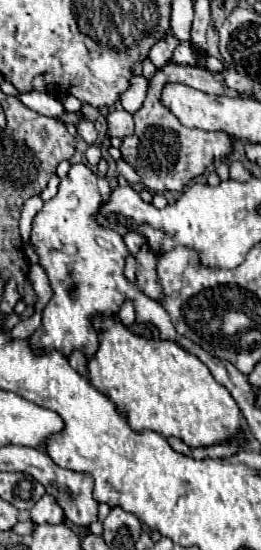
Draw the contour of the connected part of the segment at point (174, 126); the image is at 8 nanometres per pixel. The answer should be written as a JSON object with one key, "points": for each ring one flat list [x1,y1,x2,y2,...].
{"points":[[165,65,163,69,157,71,157,75,151,79,147,99,143,107,133,115,135,119,135,133,131,137,123,139,121,153,123,161,127,161,141,177,143,185,149,187,155,193,165,193,165,191,181,191,193,177,199,177,213,159,219,157,219,151,223,155,229,153,229,135,223,131,201,131,201,129,189,129,161,105,161,89,169,83,183,83,193,89,199,89,203,93,211,95,223,95,223,83,219,75,209,73,207,69,201,67,181,67,181,65]]}

